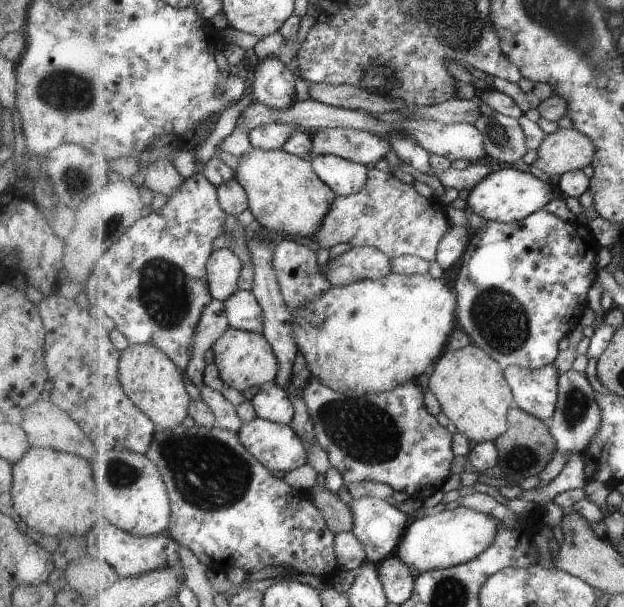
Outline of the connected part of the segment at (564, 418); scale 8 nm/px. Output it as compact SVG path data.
M573 369L561 375L559 380L558 408L550 422L551 433L558 441L558 448L555 457L550 464L538 475L540 482L537 486L549 485L561 469L567 465L569 457L573 453L584 455L584 451L589 449L591 440L597 435L602 424L602 410L597 401L597 393L584 373Z

